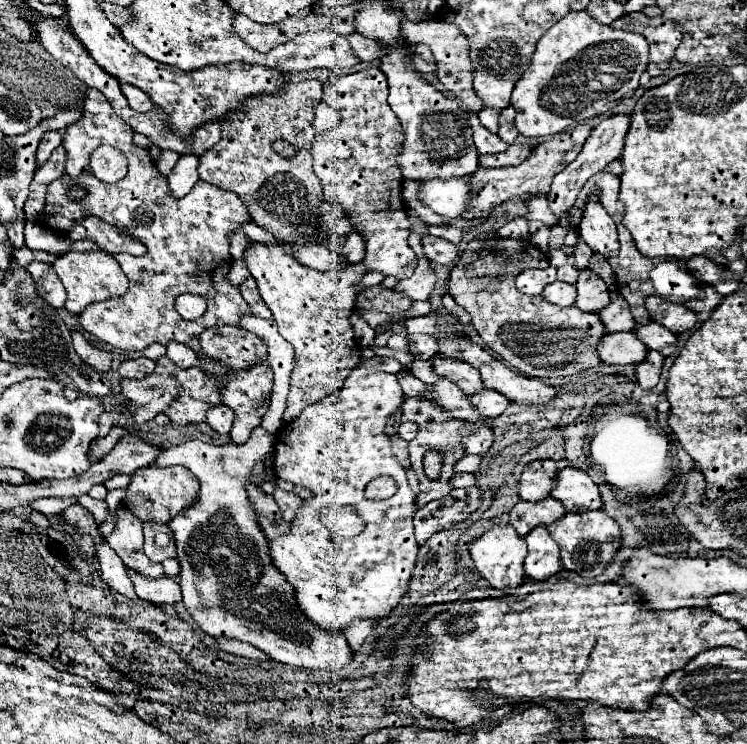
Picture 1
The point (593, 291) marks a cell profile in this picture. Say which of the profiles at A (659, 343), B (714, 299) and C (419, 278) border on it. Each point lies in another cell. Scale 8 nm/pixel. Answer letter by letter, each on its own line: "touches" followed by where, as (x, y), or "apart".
A: apart
B: apart
C: apart

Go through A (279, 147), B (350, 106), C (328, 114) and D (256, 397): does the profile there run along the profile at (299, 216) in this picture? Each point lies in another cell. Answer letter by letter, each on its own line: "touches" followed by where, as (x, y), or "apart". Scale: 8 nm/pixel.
A: touches (279, 154)
B: touches (313, 169)
C: touches (313, 117)
D: touches (229, 191)

